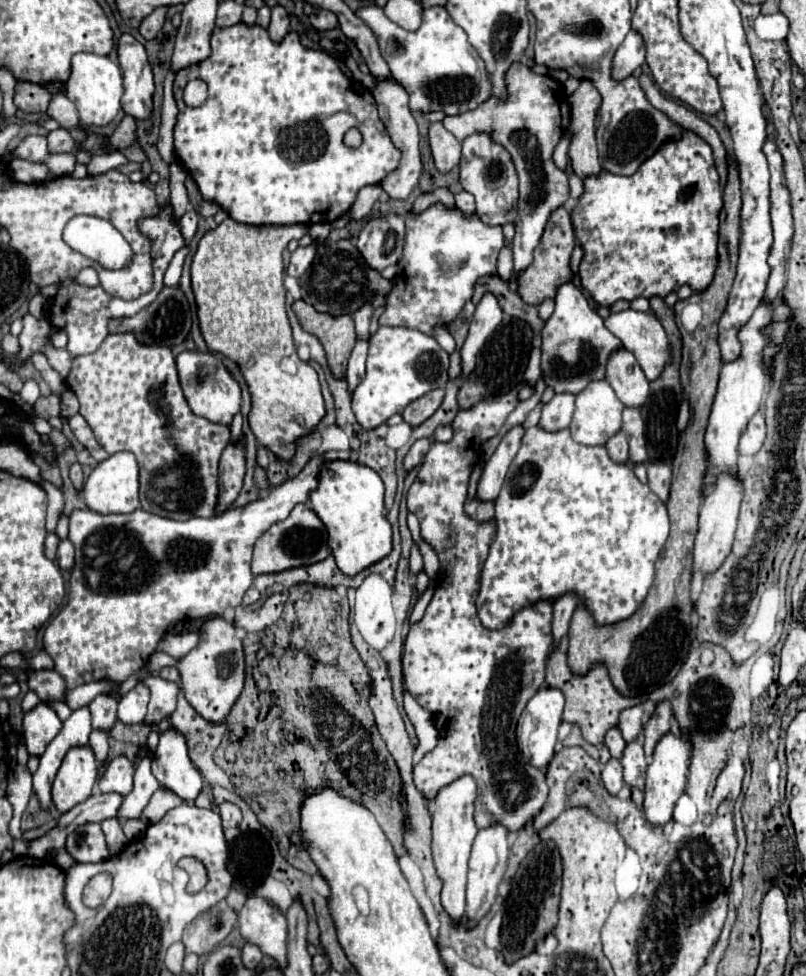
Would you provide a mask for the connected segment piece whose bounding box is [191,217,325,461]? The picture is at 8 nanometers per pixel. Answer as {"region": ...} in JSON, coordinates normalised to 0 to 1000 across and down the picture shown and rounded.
{"region":[[[282,222],[269,235],[252,241],[237,272],[249,343],[259,360],[306,366],[306,374],[299,374],[299,380],[314,411],[309,423],[311,442],[324,456],[354,472],[364,472],[368,450],[383,446],[403,427],[393,380],[368,366],[354,321],[351,255],[361,245],[373,245],[376,241],[378,231],[314,233]]]}

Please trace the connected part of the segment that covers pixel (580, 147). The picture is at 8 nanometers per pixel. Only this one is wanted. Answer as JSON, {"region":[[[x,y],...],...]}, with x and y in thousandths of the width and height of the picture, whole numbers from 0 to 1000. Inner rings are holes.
{"region":[[[723,81],[718,91],[706,99],[706,108],[708,108],[706,134],[711,136],[706,151],[708,171],[721,183],[728,183],[731,179],[746,177],[738,147],[738,120],[746,108],[746,97],[731,81]]]}

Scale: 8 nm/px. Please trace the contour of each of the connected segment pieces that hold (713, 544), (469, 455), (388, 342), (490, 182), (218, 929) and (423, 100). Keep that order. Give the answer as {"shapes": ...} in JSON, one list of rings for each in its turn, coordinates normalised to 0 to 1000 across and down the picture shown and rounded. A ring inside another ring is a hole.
{"shapes":[[[[895,485],[895,489],[890,489],[890,493],[885,495],[885,501],[872,507],[872,517],[867,526],[867,546],[862,550],[862,565],[860,565],[862,571],[860,581],[865,585],[882,587],[904,569],[912,540],[914,540],[919,511],[922,511],[922,495],[917,489],[904,489],[904,485]]],[[[649,392],[641,394],[641,399],[624,403],[622,407],[607,407],[602,411],[594,411],[592,415],[587,415],[587,419],[572,419],[560,433],[562,450],[557,454],[535,456],[535,460],[525,468],[525,474],[512,497],[505,503],[505,519],[510,526],[517,528],[522,536],[522,550],[540,563],[547,577],[545,599],[537,608],[537,614],[530,620],[525,634],[507,642],[500,661],[502,706],[515,714],[515,718],[525,726],[530,726],[537,733],[540,745],[545,747],[542,765],[515,784],[512,790],[515,804],[520,810],[525,810],[530,819],[537,819],[547,806],[582,792],[589,796],[594,806],[594,817],[589,823],[592,847],[604,847],[619,841],[629,849],[646,849],[656,839],[661,839],[671,831],[681,810],[676,794],[669,788],[654,784],[646,772],[641,769],[639,743],[656,714],[661,714],[661,710],[666,710],[676,698],[676,681],[686,661],[684,649],[686,620],[684,616],[666,616],[666,620],[646,624],[646,628],[641,628],[641,632],[636,632],[636,636],[632,636],[627,644],[609,647],[597,640],[589,624],[589,612],[597,599],[597,579],[602,577],[607,558],[612,556],[614,550],[614,532],[597,536],[582,530],[577,526],[577,513],[582,487],[594,470],[594,462],[607,448],[614,448],[622,442],[622,435],[627,433],[629,425],[644,413],[641,403],[646,399]]],[[[470,335],[458,347],[455,384],[438,401],[438,423],[450,440],[465,440],[478,433],[488,423],[498,423],[512,409],[535,399],[555,394],[557,364],[545,351],[517,337],[507,335]],[[552,384],[552,390],[550,390]]],[[[592,136],[574,144],[574,159],[572,159],[569,171],[572,171],[569,188],[574,190],[577,196],[582,196],[589,202],[592,222],[602,231],[624,233],[627,228],[639,228],[639,222],[641,222],[639,212],[641,212],[644,196],[641,196],[641,179],[639,179],[634,159],[622,149],[609,144],[607,138]]],[[[282,923],[269,925],[259,935],[244,940],[227,956],[227,966],[232,976],[254,978],[262,976],[272,966],[282,962],[294,946],[294,935],[282,927]]],[[[453,5],[443,9],[443,17],[448,17],[468,36],[485,77],[493,79],[507,95],[507,112],[512,112],[512,116],[550,114],[552,118],[569,118],[589,112],[609,97],[612,87],[602,71],[602,63],[579,42],[577,32],[562,24],[550,7],[540,5],[525,9],[525,24],[517,32],[502,32],[483,22],[470,5]]]]}

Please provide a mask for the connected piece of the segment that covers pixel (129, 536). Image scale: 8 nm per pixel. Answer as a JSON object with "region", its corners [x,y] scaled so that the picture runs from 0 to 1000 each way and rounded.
{"region":[[[435,462],[393,464],[366,491],[341,499],[329,511],[314,513],[299,522],[287,519],[262,532],[239,530],[234,534],[215,534],[177,522],[167,522],[158,528],[125,528],[113,522],[91,524],[86,530],[86,552],[93,558],[93,579],[88,583],[86,610],[83,618],[63,634],[53,651],[53,663],[68,677],[68,688],[83,698],[83,706],[115,696],[138,696],[150,700],[170,685],[180,683],[212,638],[227,634],[274,632],[282,624],[299,620],[299,614],[314,595],[309,579],[319,550],[324,550],[336,536],[354,532],[366,517],[383,513],[383,505],[393,501],[403,474],[431,470],[435,470]]]}

